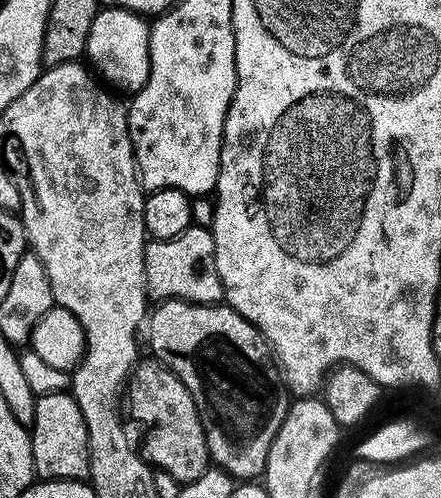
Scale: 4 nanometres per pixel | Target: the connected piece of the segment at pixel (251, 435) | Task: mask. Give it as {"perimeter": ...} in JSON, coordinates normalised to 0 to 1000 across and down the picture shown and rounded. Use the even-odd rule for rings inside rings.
{"perimeter":[[[372,600],[361,606],[363,612],[354,622],[342,622],[340,635],[331,645],[331,669],[336,661],[336,685],[345,691],[342,715],[365,729],[399,755],[420,777],[431,785],[431,793],[440,801],[440,809],[449,817],[449,833],[454,847],[463,859],[467,873],[467,898],[472,900],[472,916],[478,932],[492,942],[512,944],[528,962],[580,962],[596,952],[603,938],[603,922],[612,914],[612,890],[621,890],[621,873],[630,873],[630,857],[639,857],[639,849],[653,831],[658,811],[658,789],[649,779],[637,743],[630,739],[628,727],[621,723],[621,711],[608,699],[608,683],[603,683],[576,655],[571,655],[556,637],[540,633],[515,608],[497,612],[444,612],[438,604],[401,604],[397,600]]]}

